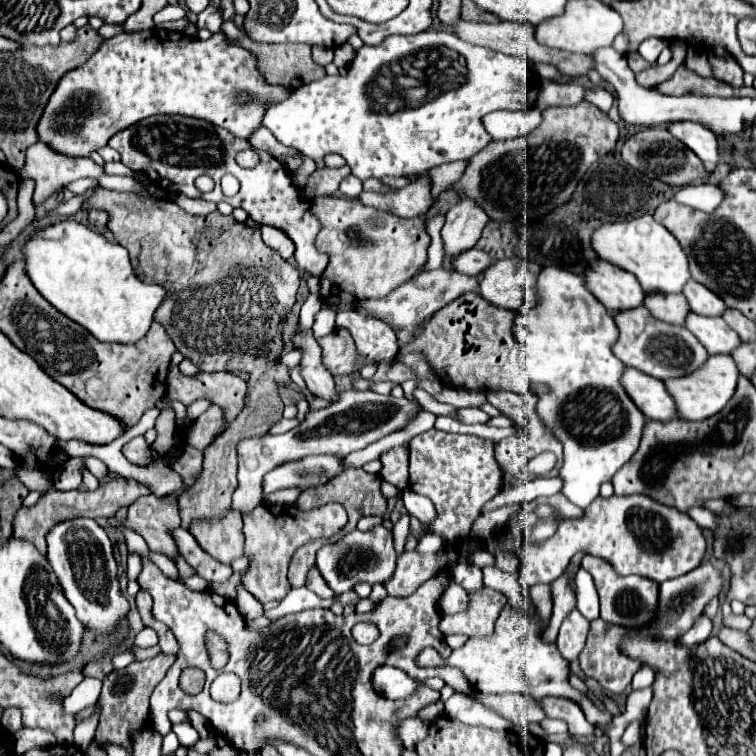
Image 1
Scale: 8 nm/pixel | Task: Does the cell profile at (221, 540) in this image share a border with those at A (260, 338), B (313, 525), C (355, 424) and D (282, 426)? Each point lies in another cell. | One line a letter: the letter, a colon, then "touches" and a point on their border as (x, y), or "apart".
A: touches (210, 518)
B: touches (242, 534)
C: touches (237, 510)
D: apart

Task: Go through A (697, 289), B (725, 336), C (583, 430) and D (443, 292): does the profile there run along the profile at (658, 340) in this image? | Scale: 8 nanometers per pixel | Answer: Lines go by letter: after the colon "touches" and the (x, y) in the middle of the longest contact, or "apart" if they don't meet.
A: apart
B: touches (697, 339)
C: touches (616, 340)
D: apart

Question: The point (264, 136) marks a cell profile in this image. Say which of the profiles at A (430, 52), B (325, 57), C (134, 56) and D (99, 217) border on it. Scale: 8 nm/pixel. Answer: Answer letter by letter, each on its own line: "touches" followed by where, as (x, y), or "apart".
A: touches (277, 139)
B: apart
C: touches (254, 131)
D: apart

